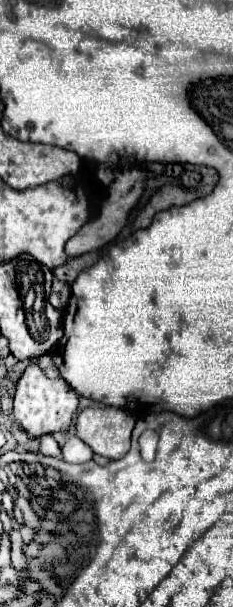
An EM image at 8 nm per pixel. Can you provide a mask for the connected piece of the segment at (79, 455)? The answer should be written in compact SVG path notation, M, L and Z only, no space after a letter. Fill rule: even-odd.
M70 436L66 440L66 444L62 446L62 460L66 462L88 462L92 460L92 450L82 442L78 440L76 436Z

